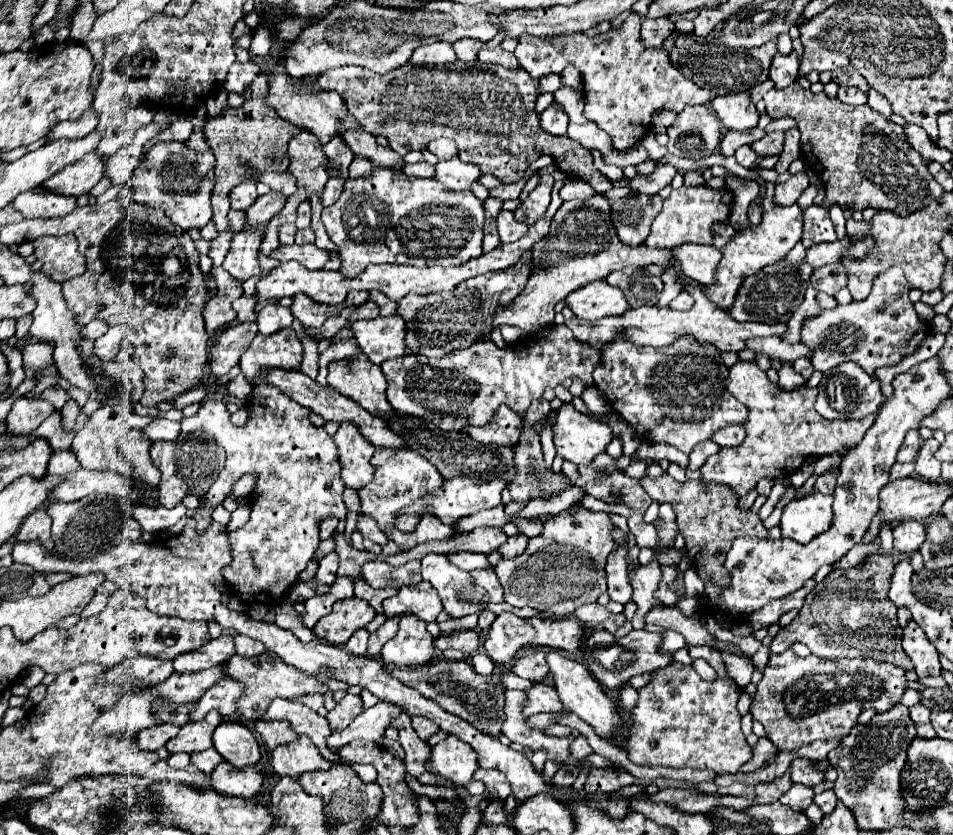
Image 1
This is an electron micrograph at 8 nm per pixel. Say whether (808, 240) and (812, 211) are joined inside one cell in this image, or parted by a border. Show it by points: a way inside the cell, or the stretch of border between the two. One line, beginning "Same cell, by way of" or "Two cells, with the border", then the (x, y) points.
Same cell, by way of (808, 226)

